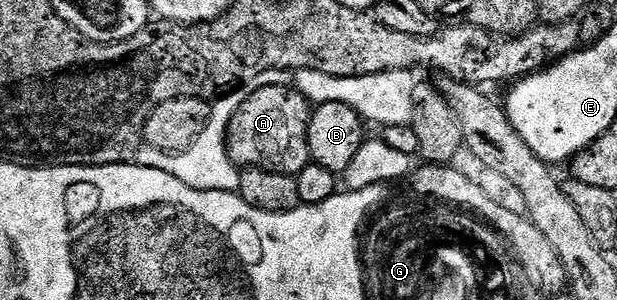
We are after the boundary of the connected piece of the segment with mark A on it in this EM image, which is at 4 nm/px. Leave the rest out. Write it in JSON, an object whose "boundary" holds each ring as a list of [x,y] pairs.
{"boundary":[[[261,88],[240,106],[228,124],[228,156],[239,168],[255,166],[268,172],[296,176],[312,162],[308,148],[308,124],[311,113],[312,104],[296,88]]]}

